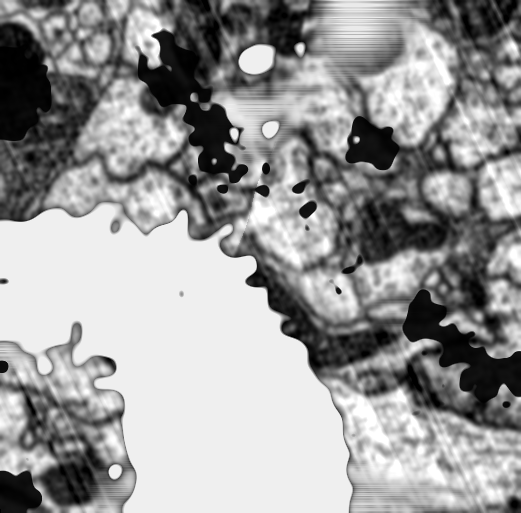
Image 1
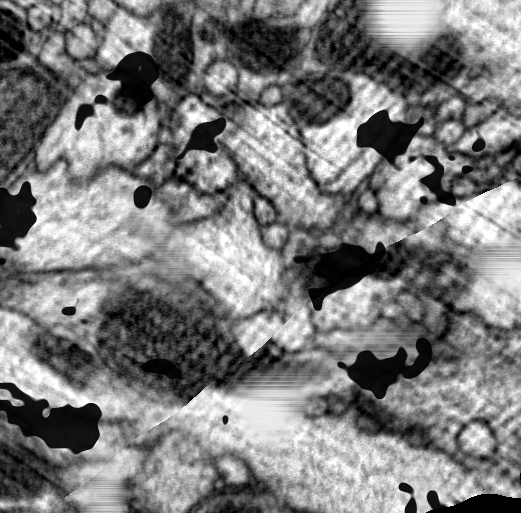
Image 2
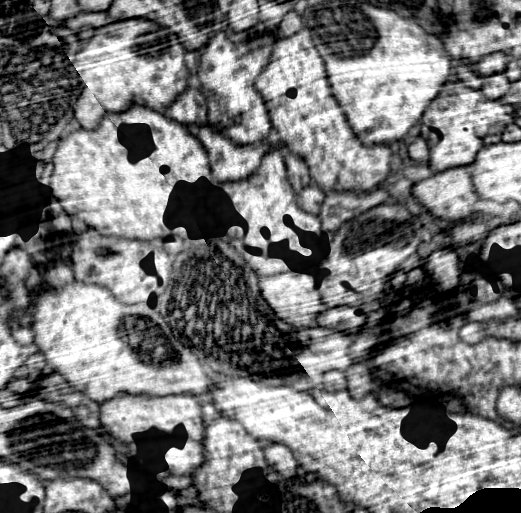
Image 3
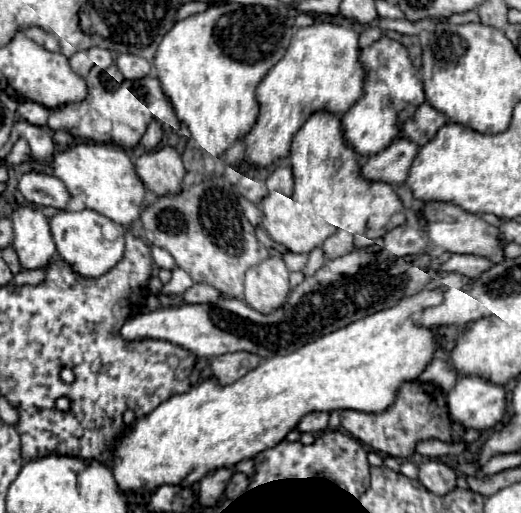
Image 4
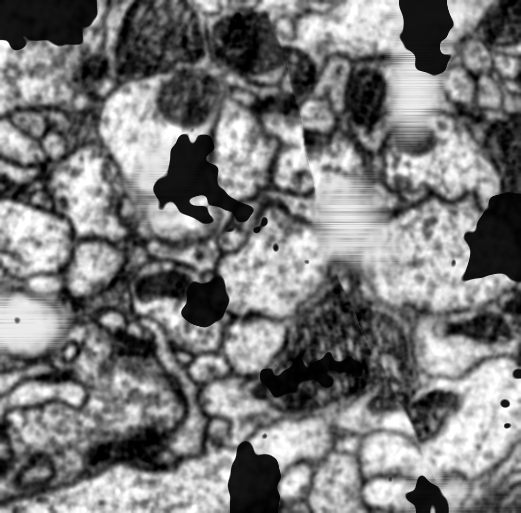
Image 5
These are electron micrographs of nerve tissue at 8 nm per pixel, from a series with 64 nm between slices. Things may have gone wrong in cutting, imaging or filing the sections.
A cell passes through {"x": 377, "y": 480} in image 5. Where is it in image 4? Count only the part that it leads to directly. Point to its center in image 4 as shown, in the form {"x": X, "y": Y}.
{"x": 471, "y": 402}

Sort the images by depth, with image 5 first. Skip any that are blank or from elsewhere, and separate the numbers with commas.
5, 3, 2, 1, 4

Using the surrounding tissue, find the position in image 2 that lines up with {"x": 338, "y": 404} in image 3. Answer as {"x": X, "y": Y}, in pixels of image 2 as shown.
{"x": 315, "y": 428}

